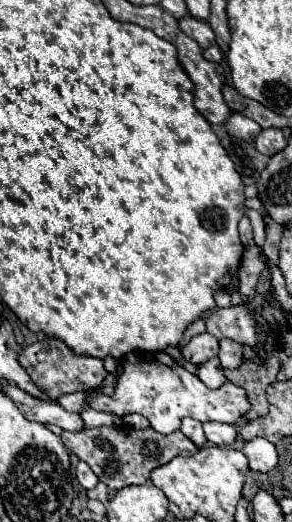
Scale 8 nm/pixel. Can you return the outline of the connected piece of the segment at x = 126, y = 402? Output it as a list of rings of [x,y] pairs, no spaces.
[[[132,352],[124,356],[120,362],[124,366],[124,374],[116,382],[116,390],[112,396],[104,396],[100,392],[92,392],[86,402],[94,410],[112,412],[118,416],[126,414],[142,414],[150,420],[150,426],[160,434],[172,434],[180,428],[180,420],[190,416],[200,422],[224,422],[224,424],[236,424],[248,410],[248,398],[244,396],[242,388],[236,388],[236,384],[226,382],[224,386],[210,390],[200,382],[198,376],[190,374],[186,368],[182,368],[176,360],[172,360],[166,352]]]

